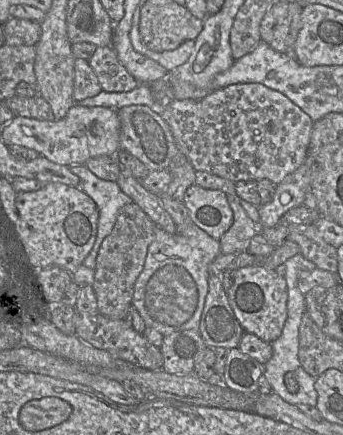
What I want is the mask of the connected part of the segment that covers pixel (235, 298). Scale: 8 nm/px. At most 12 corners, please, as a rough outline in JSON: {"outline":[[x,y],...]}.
{"outline":[[275,269],[234,272],[229,304],[246,333],[272,343],[287,318]]}

